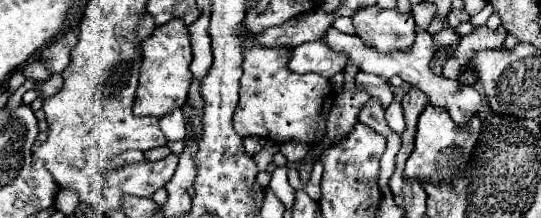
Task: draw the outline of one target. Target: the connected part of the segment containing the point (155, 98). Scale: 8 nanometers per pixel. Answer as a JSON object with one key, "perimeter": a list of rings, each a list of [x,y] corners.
{"perimeter":[[[173,19],[167,25],[157,27],[143,43],[141,43],[141,77],[139,77],[139,89],[135,93],[135,115],[155,115],[163,117],[171,113],[173,109],[181,109],[187,103],[187,91],[191,85],[191,41],[189,41],[189,29],[181,19]]]}

